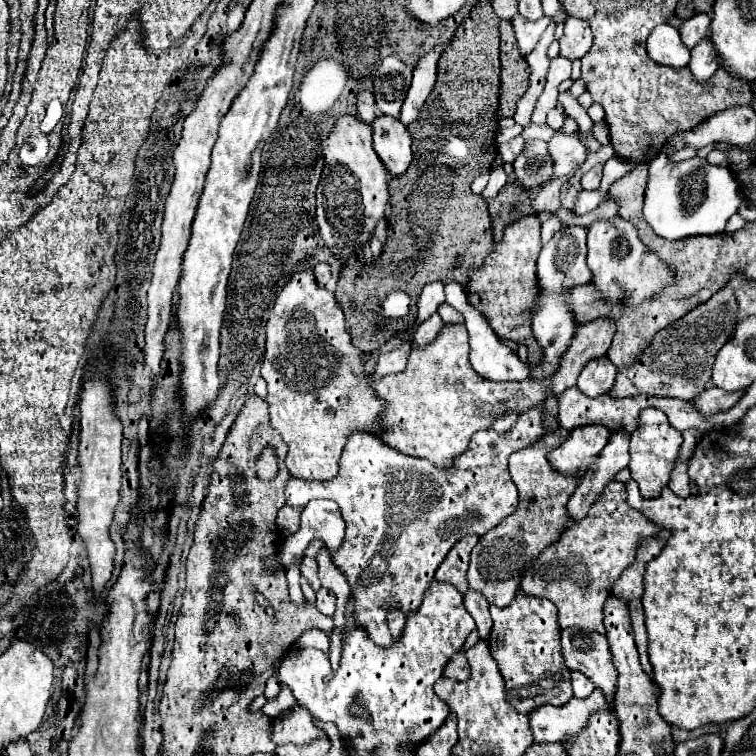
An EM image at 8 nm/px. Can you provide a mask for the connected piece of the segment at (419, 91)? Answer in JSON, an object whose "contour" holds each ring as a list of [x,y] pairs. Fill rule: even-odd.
{"contour":[[[434,49],[424,59],[418,61],[418,65],[414,69],[412,87],[408,91],[408,97],[406,97],[406,101],[402,105],[402,113],[400,113],[400,121],[404,125],[412,123],[418,117],[424,101],[428,99],[428,95],[434,87],[434,81],[436,81],[436,63],[438,63],[440,53],[442,53],[442,49]]]}

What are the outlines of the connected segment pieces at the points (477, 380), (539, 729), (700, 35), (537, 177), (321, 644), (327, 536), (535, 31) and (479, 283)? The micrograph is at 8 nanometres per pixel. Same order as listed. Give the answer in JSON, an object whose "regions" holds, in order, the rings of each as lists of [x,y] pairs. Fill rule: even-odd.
{"regions":[[[[606,317],[594,319],[578,327],[572,347],[562,357],[562,365],[552,379],[494,383],[474,373],[468,361],[470,347],[466,327],[444,325],[432,343],[424,347],[414,347],[404,371],[372,381],[376,397],[386,401],[386,409],[382,411],[380,423],[380,429],[384,429],[384,433],[380,433],[378,437],[404,455],[428,459],[438,467],[450,467],[454,457],[468,449],[474,431],[488,429],[498,417],[508,415],[512,411],[524,413],[532,409],[534,405],[546,399],[548,391],[560,395],[568,387],[574,387],[584,365],[608,353],[612,337],[614,323]]],[[[596,689],[588,699],[572,697],[562,707],[542,705],[540,709],[530,711],[528,719],[530,719],[530,731],[534,733],[534,743],[554,743],[566,735],[580,733],[590,713],[598,709],[608,709],[608,711],[612,709],[612,705],[606,703],[600,689]]],[[[698,13],[684,21],[684,25],[680,27],[680,37],[684,45],[692,49],[696,43],[700,43],[708,35],[708,29],[710,29],[710,17],[706,13]]],[[[540,139],[526,141],[524,151],[514,161],[514,175],[528,191],[536,191],[552,179],[552,161],[546,145]]],[[[310,629],[310,631],[306,631],[296,643],[300,643],[302,647],[316,647],[316,649],[320,649],[322,653],[328,653],[328,647],[330,647],[328,635],[322,633],[320,629]]],[[[310,501],[304,507],[298,533],[286,537],[286,547],[282,553],[286,567],[290,567],[296,557],[304,557],[304,547],[312,539],[322,539],[332,553],[340,547],[344,539],[344,521],[334,501]]],[[[516,13],[512,17],[512,25],[514,25],[514,33],[516,33],[516,39],[518,39],[518,45],[520,45],[520,51],[524,55],[528,55],[534,45],[538,43],[540,35],[544,33],[544,29],[552,23],[550,17],[542,17],[538,21],[526,21],[520,13]]],[[[530,215],[508,225],[504,229],[502,241],[496,243],[496,247],[486,257],[482,267],[476,271],[470,271],[470,277],[464,289],[468,303],[486,317],[486,321],[490,323],[492,331],[498,337],[528,347],[528,357],[532,363],[540,363],[542,359],[542,349],[534,341],[534,335],[530,329],[532,309],[538,305],[534,265],[542,249],[542,243],[548,243],[554,237],[554,233],[558,233],[560,229],[562,229],[562,221],[556,215],[552,215],[544,223],[540,223],[536,215]],[[540,225],[542,225],[542,241],[540,241]]]]}

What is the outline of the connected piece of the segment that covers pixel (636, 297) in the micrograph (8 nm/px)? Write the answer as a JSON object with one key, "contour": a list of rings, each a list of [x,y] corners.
{"contour":[[[618,215],[606,221],[598,219],[588,227],[588,267],[594,275],[592,283],[596,289],[610,301],[622,299],[628,307],[640,305],[674,281],[670,269],[654,253],[650,253],[648,247],[644,247],[638,237],[638,229]]]}

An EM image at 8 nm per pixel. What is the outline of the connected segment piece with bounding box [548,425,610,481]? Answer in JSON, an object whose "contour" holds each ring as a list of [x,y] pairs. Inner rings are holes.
{"contour":[[[586,425],[570,431],[570,437],[554,451],[548,453],[550,463],[564,475],[576,475],[580,481],[598,453],[606,447],[610,431],[604,425]]]}

